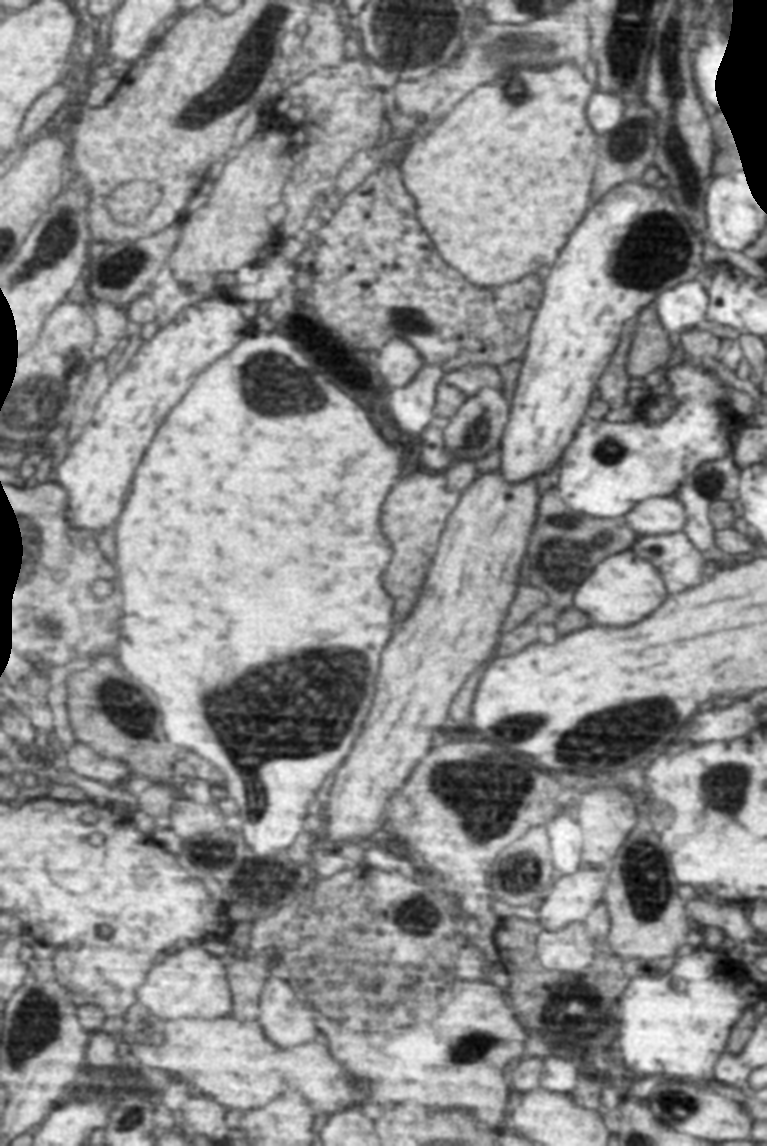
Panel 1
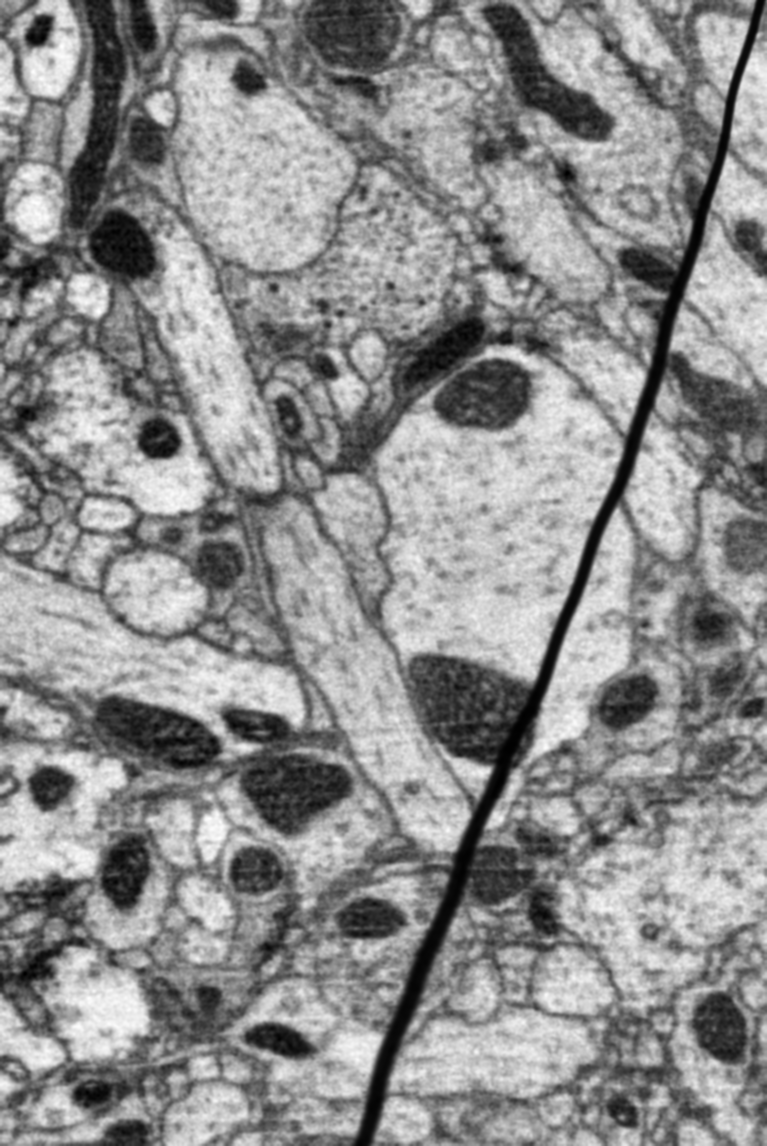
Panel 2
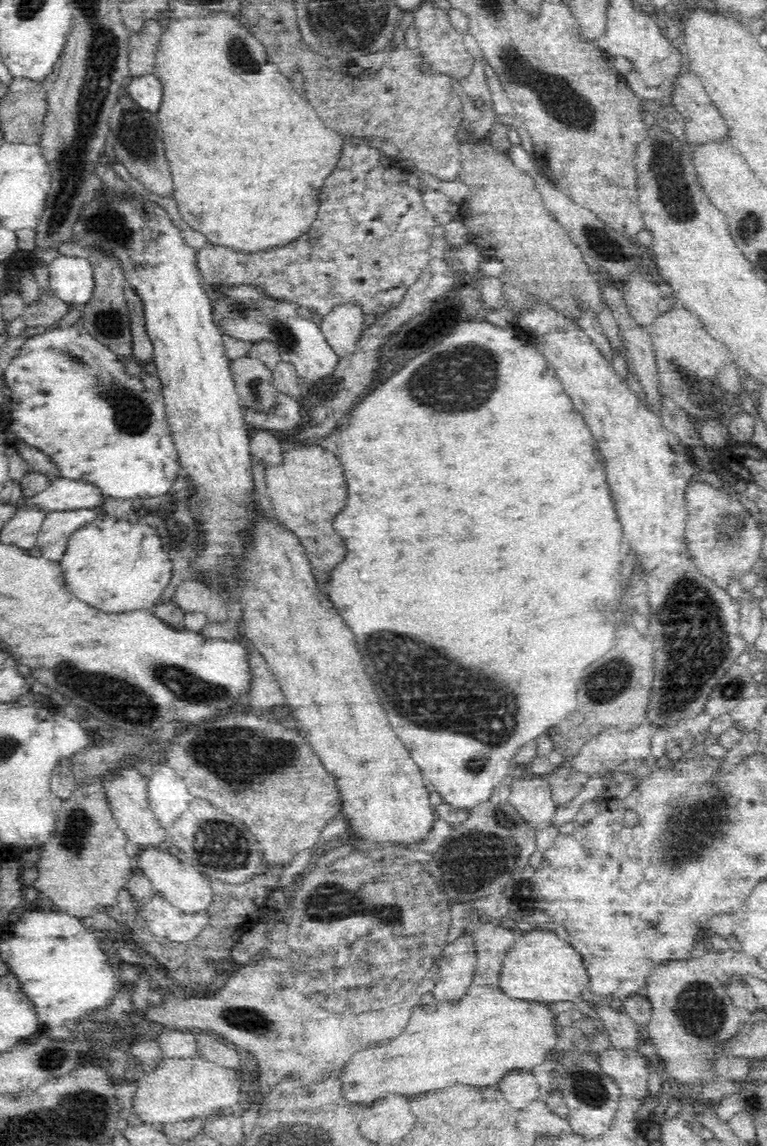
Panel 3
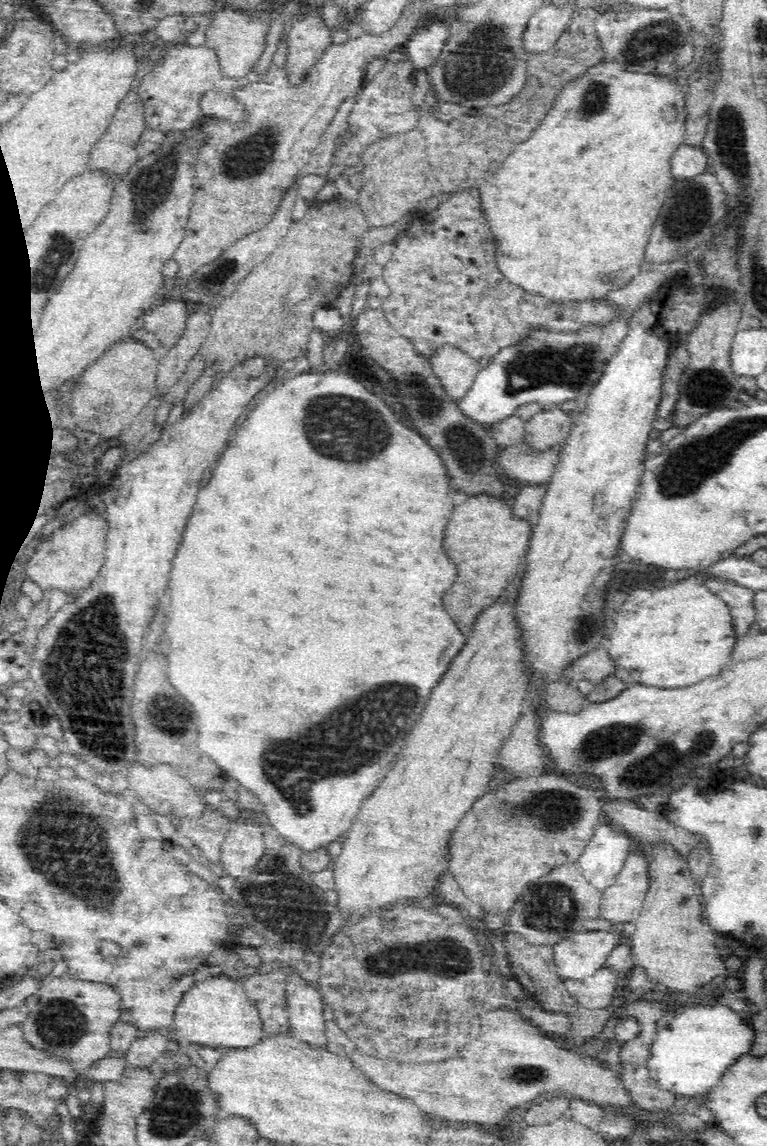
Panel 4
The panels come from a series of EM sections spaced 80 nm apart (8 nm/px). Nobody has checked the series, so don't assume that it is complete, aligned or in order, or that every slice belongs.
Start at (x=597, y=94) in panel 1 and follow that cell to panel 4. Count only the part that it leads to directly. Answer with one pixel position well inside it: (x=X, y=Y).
(x=689, y=161)

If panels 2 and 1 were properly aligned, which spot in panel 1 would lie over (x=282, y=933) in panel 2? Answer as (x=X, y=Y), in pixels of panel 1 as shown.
(x=489, y=935)

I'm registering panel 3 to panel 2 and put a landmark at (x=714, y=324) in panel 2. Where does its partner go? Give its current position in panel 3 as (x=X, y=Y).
(x=708, y=319)

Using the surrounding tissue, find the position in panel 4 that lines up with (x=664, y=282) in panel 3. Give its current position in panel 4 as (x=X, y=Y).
(x=145, y=309)

